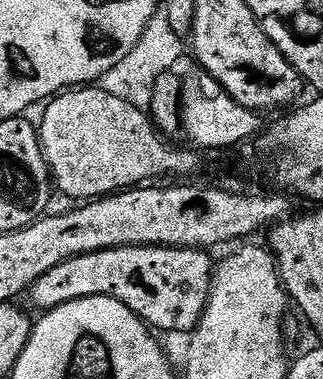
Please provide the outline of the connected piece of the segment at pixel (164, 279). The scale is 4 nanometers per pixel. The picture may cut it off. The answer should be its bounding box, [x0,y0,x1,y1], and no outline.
[28,247,216,333]

